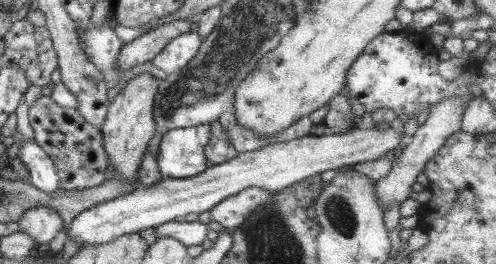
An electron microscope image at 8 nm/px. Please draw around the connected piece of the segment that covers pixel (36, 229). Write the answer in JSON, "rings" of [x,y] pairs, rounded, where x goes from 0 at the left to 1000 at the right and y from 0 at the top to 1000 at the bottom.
{"rings":[[[91,777],[58,792],[34,845],[42,864],[40,875],[58,890],[75,928],[99,924],[131,860],[115,799]]]}

